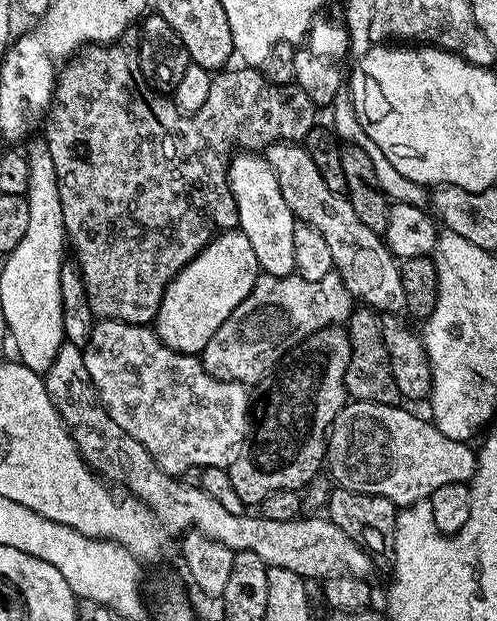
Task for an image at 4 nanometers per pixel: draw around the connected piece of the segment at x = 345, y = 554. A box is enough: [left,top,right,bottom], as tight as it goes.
[44,342,376,581]

